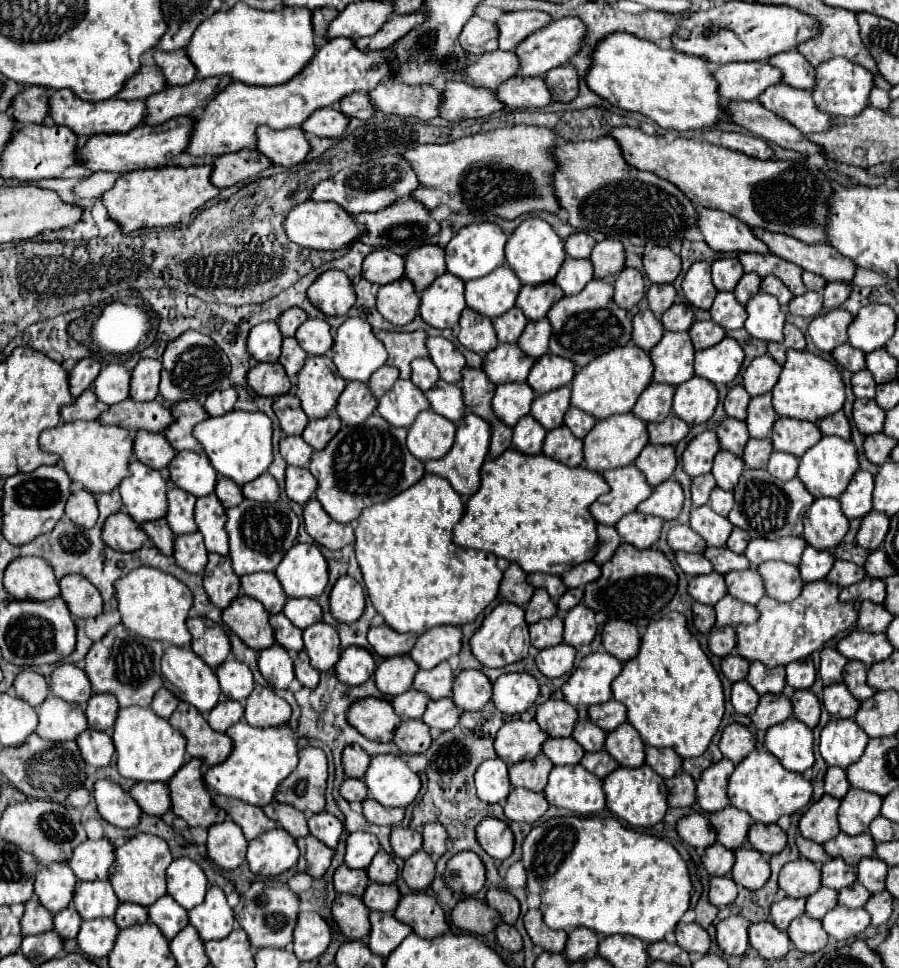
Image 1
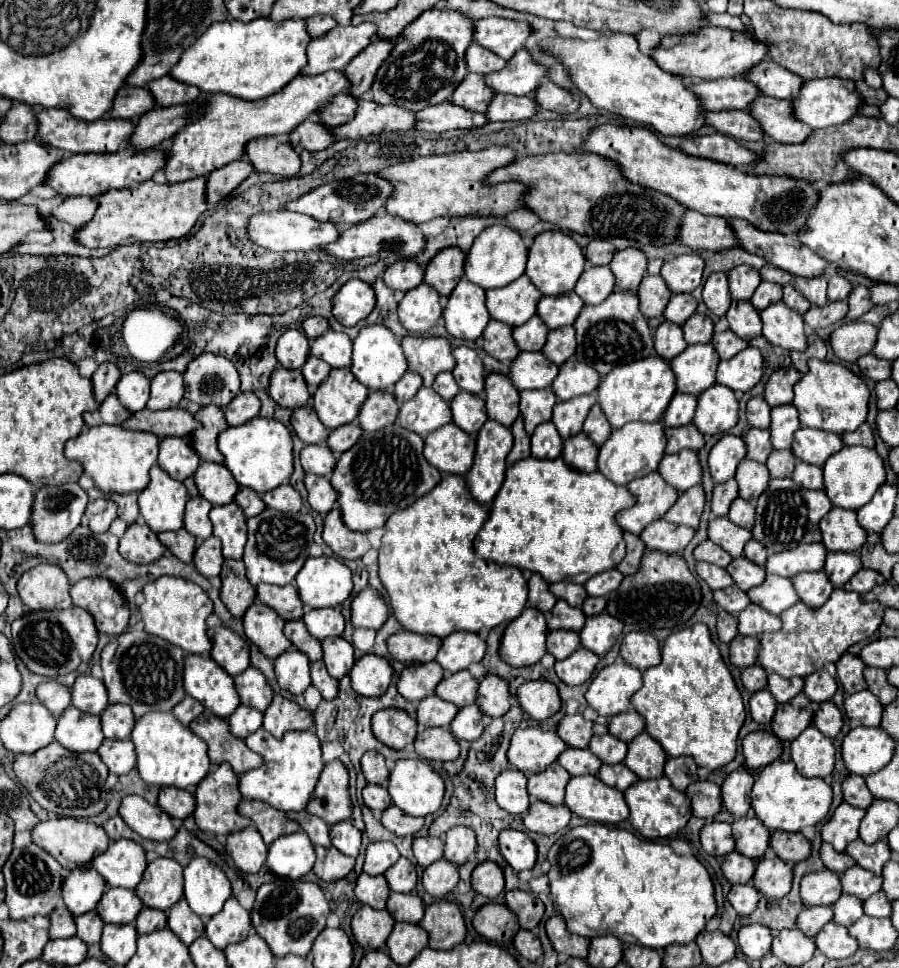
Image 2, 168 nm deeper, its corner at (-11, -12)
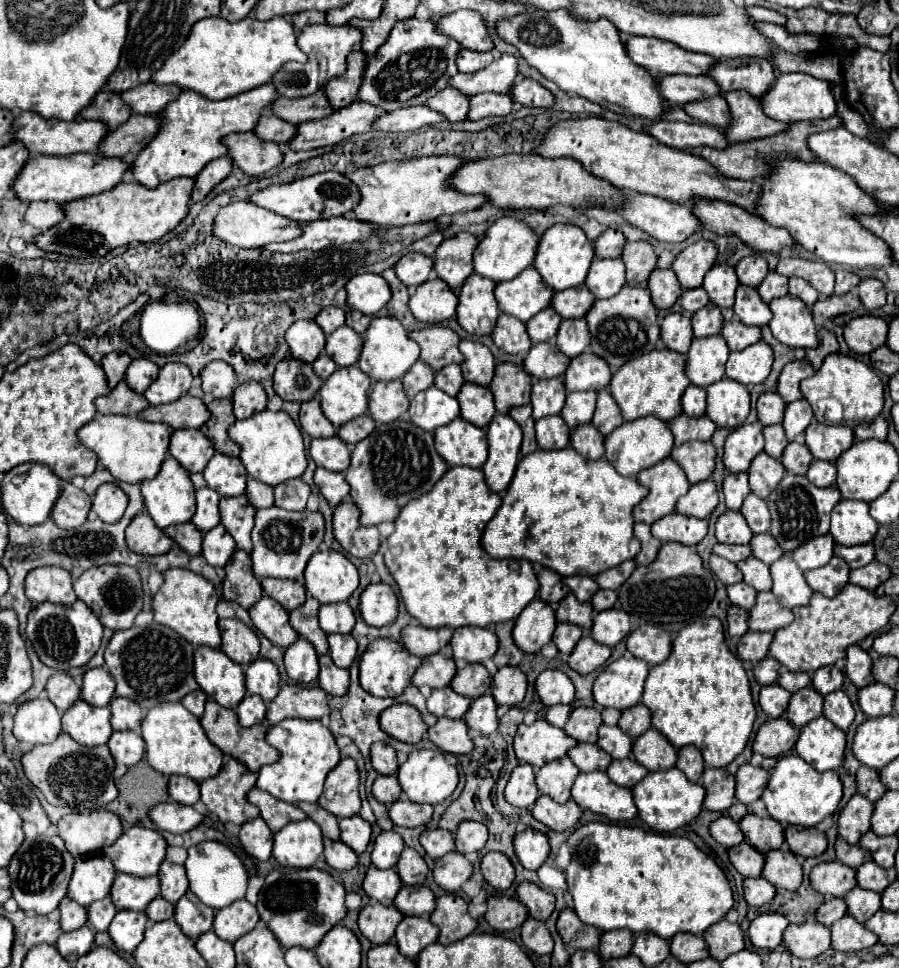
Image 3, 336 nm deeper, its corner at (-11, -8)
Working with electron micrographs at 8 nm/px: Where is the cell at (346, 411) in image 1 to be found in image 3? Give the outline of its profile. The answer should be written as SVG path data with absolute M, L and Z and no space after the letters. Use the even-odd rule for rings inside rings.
M380 381L374 385L368 401L368 413L376 423L390 423L408 409L408 397L400 381Z

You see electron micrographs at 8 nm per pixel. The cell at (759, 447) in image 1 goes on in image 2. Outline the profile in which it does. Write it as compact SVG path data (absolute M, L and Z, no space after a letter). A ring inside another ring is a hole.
M772 451L766 461L772 477L790 477L792 469L796 467L796 457L792 451Z

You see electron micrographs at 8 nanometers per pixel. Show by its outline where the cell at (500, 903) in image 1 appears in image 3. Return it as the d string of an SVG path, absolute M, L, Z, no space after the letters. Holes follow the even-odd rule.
M528 881L520 883L516 889L516 895L518 895L518 901L526 905L532 919L546 921L550 917L550 913L554 911L554 901L556 901L554 895L540 889L534 883L528 883Z

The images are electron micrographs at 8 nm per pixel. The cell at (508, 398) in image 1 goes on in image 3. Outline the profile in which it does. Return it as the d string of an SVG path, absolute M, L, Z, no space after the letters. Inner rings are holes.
M560 377L542 379L532 385L532 417L542 419L554 413L560 413L564 407L566 389Z

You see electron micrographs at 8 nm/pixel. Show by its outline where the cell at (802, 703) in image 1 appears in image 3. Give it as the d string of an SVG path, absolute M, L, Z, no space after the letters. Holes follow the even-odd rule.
M834 691L824 697L824 717L836 723L838 729L846 731L854 721L854 707L844 691Z

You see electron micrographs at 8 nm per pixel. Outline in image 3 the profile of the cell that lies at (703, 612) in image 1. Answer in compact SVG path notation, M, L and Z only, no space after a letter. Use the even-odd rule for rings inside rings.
M740 607L728 609L728 635L732 639L740 639L748 631L748 611Z

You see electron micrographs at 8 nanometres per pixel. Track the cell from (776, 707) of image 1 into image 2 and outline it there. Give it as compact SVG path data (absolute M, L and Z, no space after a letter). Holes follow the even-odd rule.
M800 693L788 703L778 705L776 715L772 719L772 733L780 735L782 741L792 741L812 723L812 717L812 701L804 693Z

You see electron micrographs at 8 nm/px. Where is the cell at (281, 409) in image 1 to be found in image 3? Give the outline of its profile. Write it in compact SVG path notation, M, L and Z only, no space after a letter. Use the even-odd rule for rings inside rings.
M310 399L310 401L302 403L302 409L300 409L300 425L314 439L316 437L332 437L332 435L336 435L336 429L324 417L318 399Z

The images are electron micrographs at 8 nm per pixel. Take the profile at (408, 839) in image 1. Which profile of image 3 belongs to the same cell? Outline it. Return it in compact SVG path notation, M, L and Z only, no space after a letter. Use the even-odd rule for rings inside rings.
M426 829L420 835L420 845L424 847L426 855L436 861L454 849L454 839L452 839L452 833L444 829L432 829L432 831Z

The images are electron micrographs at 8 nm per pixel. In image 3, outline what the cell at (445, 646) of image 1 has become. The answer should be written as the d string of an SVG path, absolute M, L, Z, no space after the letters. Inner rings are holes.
M460 627L454 629L450 647L456 663L484 663L496 653L498 637L486 627Z

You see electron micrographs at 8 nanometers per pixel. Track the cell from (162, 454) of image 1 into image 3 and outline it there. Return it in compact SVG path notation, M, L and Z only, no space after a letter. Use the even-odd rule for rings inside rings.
M178 429L170 437L170 455L188 471L202 473L206 463L216 453L208 437L202 435L200 429Z

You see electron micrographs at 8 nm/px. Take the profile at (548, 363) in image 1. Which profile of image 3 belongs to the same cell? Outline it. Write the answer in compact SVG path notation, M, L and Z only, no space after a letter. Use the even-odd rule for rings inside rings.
M582 353L570 359L568 369L564 371L566 391L576 391L574 387L604 387L610 381L610 369L604 359L594 353Z

